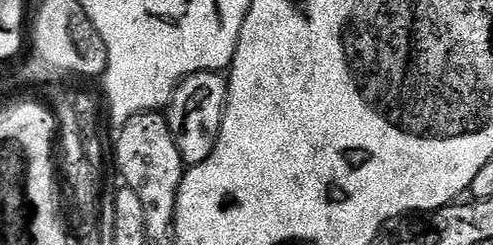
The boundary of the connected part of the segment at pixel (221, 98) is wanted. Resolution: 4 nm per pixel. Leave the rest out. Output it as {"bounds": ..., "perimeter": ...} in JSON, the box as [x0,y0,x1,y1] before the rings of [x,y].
{"bounds":[168,72,228,166],"perimeter":[[[197,72],[174,89],[168,105],[168,119],[176,150],[180,150],[183,165],[193,166],[204,162],[218,141],[220,126],[226,117],[228,80],[222,72]]]}

